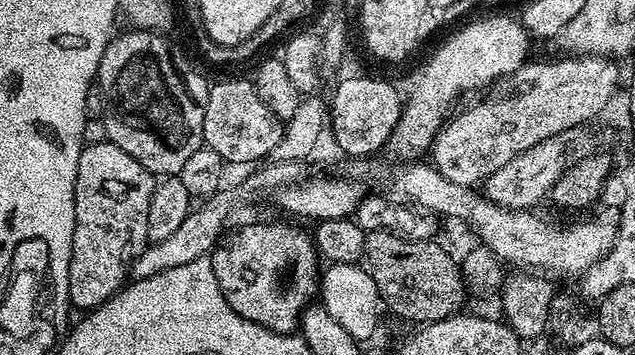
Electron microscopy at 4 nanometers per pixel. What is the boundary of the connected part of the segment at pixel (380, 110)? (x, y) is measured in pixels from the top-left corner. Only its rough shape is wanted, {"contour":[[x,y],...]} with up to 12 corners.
{"contour":[[347,77],[329,97],[341,151],[386,146],[405,101],[379,77]]}

